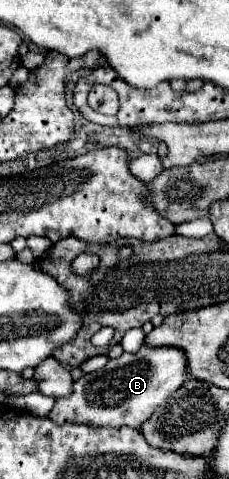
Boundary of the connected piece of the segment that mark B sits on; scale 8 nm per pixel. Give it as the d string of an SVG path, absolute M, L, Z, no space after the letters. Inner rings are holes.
M143 345L137 353L123 353L119 359L111 359L101 371L79 377L73 385L73 393L55 401L49 419L59 425L83 423L93 427L141 427L187 379L187 355L183 349Z

